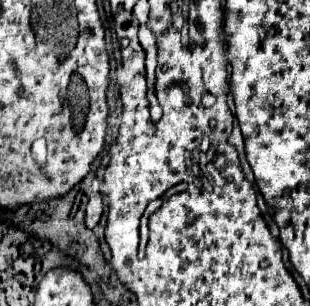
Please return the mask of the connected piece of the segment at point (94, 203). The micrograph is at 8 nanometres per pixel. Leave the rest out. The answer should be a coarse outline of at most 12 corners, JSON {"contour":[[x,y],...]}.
{"contour":[[101,192],[89,196],[85,224],[93,230],[103,214]]}

